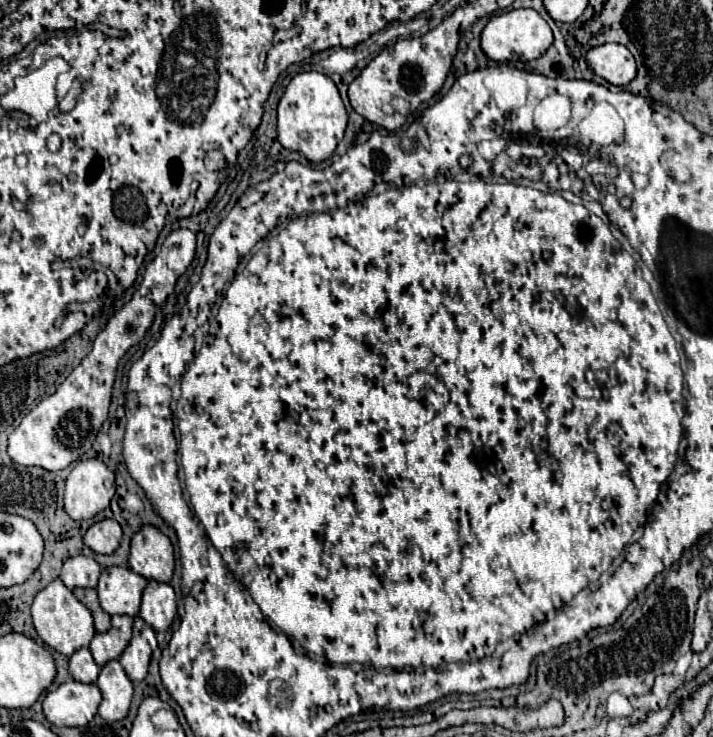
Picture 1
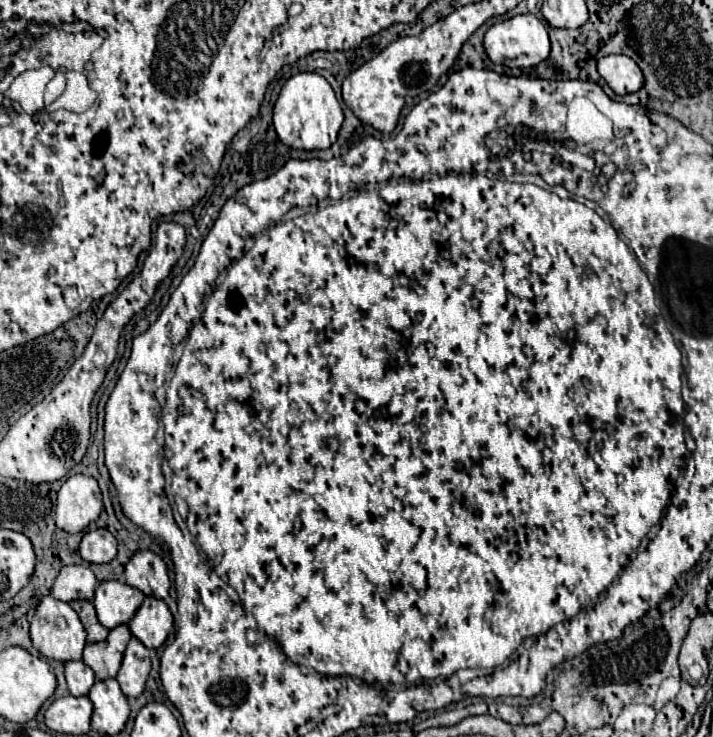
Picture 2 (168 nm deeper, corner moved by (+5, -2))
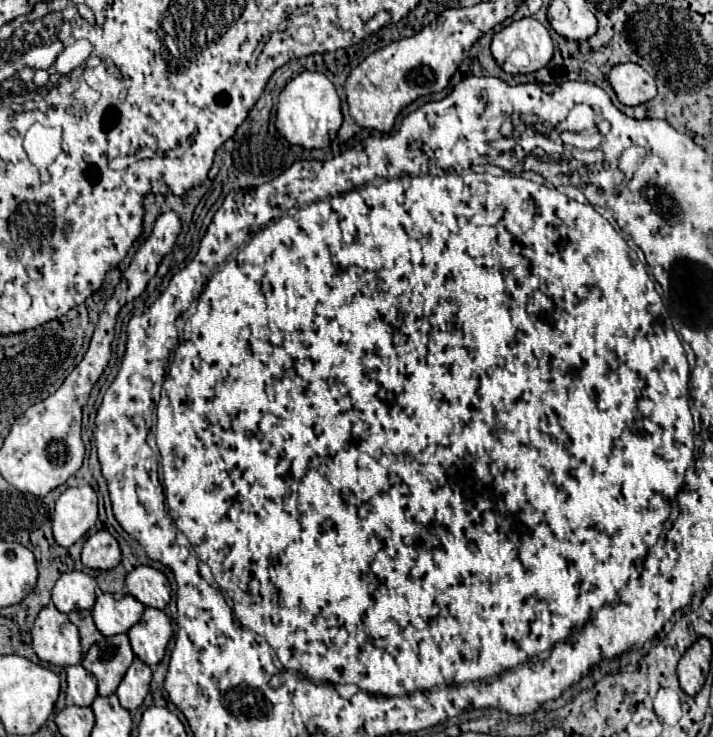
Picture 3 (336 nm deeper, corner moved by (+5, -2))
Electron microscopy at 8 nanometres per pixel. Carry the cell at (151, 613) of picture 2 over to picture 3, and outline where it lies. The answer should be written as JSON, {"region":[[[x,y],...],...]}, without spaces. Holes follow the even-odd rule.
{"region":[[[147,607],[139,623],[127,631],[133,653],[147,665],[157,665],[163,659],[171,635],[173,629],[169,617],[163,611],[151,607]]]}

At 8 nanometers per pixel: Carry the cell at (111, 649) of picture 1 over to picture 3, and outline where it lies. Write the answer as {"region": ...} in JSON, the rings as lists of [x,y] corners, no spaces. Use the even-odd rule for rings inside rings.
{"region":[[[127,635],[105,637],[89,649],[83,659],[83,667],[95,675],[101,697],[109,697],[117,691],[133,657]]]}

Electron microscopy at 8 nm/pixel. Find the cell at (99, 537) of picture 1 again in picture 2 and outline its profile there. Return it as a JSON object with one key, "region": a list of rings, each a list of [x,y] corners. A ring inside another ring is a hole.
{"region":[[[107,529],[87,531],[79,543],[79,555],[87,563],[109,563],[117,555],[117,539]]]}

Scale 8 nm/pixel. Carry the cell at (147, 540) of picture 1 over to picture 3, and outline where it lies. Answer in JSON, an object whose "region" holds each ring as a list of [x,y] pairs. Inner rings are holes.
{"region":[[[137,567],[127,575],[127,589],[145,607],[165,609],[171,601],[171,587],[167,577],[153,567]]]}

